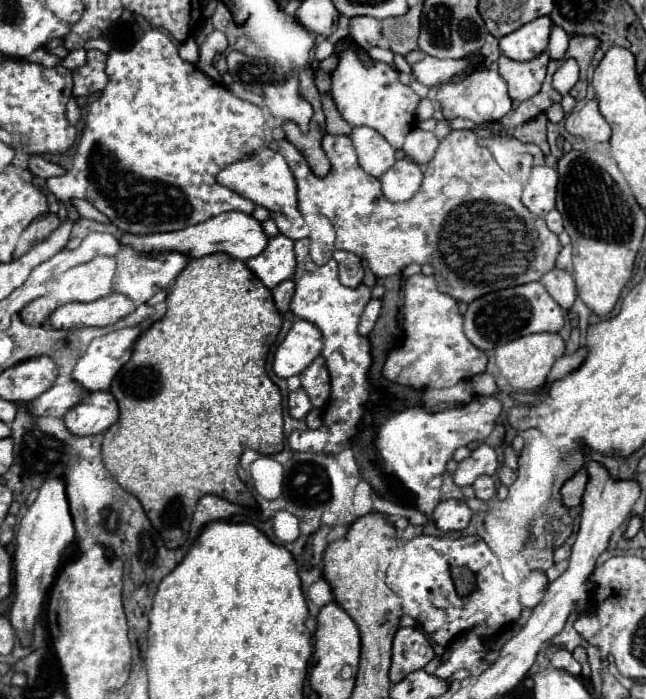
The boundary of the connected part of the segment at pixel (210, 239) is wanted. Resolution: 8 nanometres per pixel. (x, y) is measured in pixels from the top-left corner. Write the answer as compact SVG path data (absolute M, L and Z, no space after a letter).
M221 213L215 215L203 223L185 227L181 231L169 231L169 233L149 233L149 235L133 235L133 233L123 233L119 237L119 243L125 247L131 247L139 253L161 253L161 251L177 251L183 253L191 259L195 257L205 257L213 253L227 253L235 259L249 259L259 255L265 245L267 245L267 235L263 233L259 221L255 221L251 215L245 213Z

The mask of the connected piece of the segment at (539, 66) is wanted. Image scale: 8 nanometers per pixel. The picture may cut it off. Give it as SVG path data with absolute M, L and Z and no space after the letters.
M541 53L539 57L531 61L513 61L505 55L499 59L499 75L507 81L509 85L509 95L515 101L525 101L539 93L541 83L547 73L547 63L549 55Z

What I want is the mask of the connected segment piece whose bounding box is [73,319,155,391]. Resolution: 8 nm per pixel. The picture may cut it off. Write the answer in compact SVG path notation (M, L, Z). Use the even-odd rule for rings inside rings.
M147 319L145 323L133 325L133 327L123 327L117 331L111 331L103 337L97 337L91 341L89 349L85 351L85 355L77 361L75 369L73 369L73 379L79 381L87 391L107 391L111 387L113 377L117 375L117 371L129 361L131 353L133 353L133 345L135 341L141 337L143 331L147 331L147 327L151 327L155 321Z

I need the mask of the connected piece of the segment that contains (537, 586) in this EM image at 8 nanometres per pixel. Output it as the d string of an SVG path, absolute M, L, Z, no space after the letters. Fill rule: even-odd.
M533 571L523 583L521 583L521 589L519 589L519 597L521 597L521 605L523 607L537 607L543 599L543 593L547 589L547 577L543 571Z

